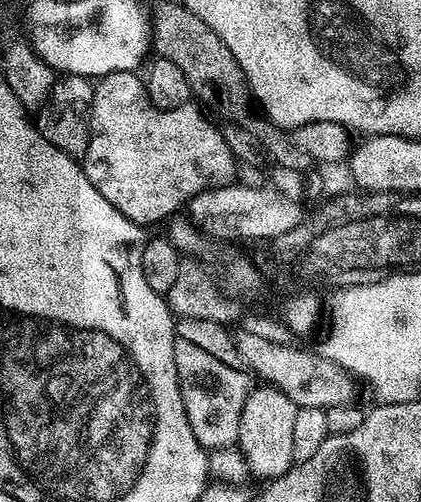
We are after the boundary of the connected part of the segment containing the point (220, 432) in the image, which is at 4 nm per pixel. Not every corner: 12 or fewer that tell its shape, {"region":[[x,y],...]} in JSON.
{"region":[[201,319],[175,325],[193,437],[239,442],[252,372]]}

